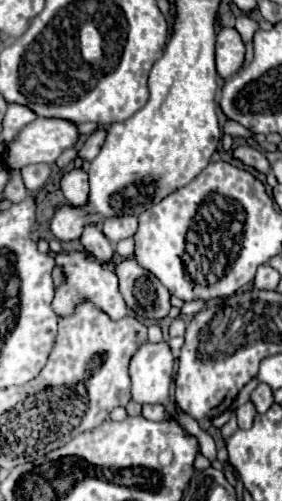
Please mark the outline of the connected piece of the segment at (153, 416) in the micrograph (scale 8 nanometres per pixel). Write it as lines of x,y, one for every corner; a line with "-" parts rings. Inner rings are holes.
155,404
155,406
143,406
143,412
141,412
141,416
145,416
147,420
165,420
167,418
167,414
165,414
165,406
161,406
161,404

